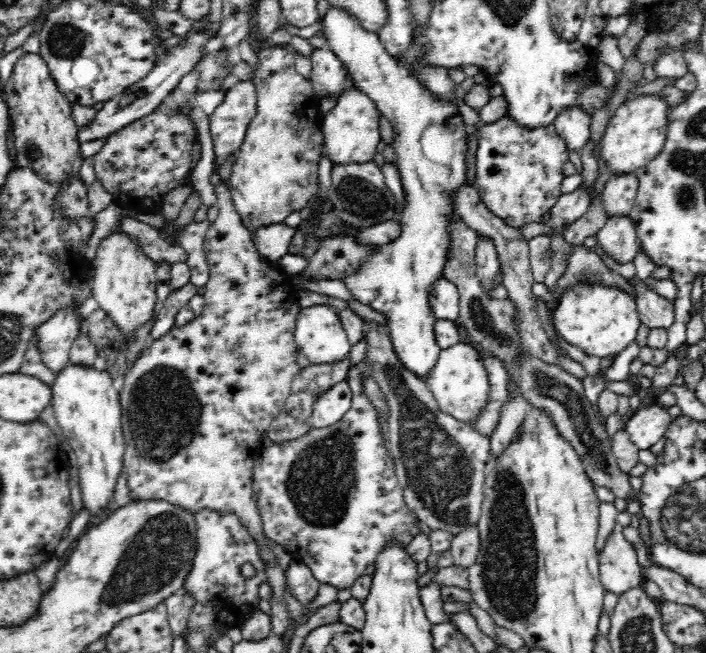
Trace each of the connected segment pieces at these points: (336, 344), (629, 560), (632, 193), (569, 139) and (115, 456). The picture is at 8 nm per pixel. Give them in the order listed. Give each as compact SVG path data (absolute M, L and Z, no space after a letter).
M326 304L300 309L294 338L298 352L311 364L340 362L351 348L339 312Z
M619 523L608 536L599 562L600 579L605 590L620 595L645 584L644 571L639 568L636 552L632 544L626 542Z
M635 173L612 174L602 190L602 202L607 215L628 215L636 204L639 180Z
M570 107L563 110L553 122L568 150L578 153L580 159L584 156L584 145L590 141L590 120L591 116L584 109Z
M69 364L56 375L52 389L52 408L58 426L76 455L82 505L91 517L108 515L116 502L115 488L123 472L125 438L121 427L118 390L112 385L108 371Z

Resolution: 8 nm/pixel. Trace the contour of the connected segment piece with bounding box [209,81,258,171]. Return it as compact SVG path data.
M240 82L226 91L226 100L209 116L215 171L220 170L229 157L238 154L257 107L257 91L253 82Z

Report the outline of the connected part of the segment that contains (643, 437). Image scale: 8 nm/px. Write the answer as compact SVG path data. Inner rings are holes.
M653 402L649 407L637 409L624 429L640 450L646 450L664 438L671 420L667 408Z

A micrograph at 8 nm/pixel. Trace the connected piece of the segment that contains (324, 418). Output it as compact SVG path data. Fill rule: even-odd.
M347 381L338 382L316 396L312 404L311 428L324 428L338 422L351 407L353 394Z

